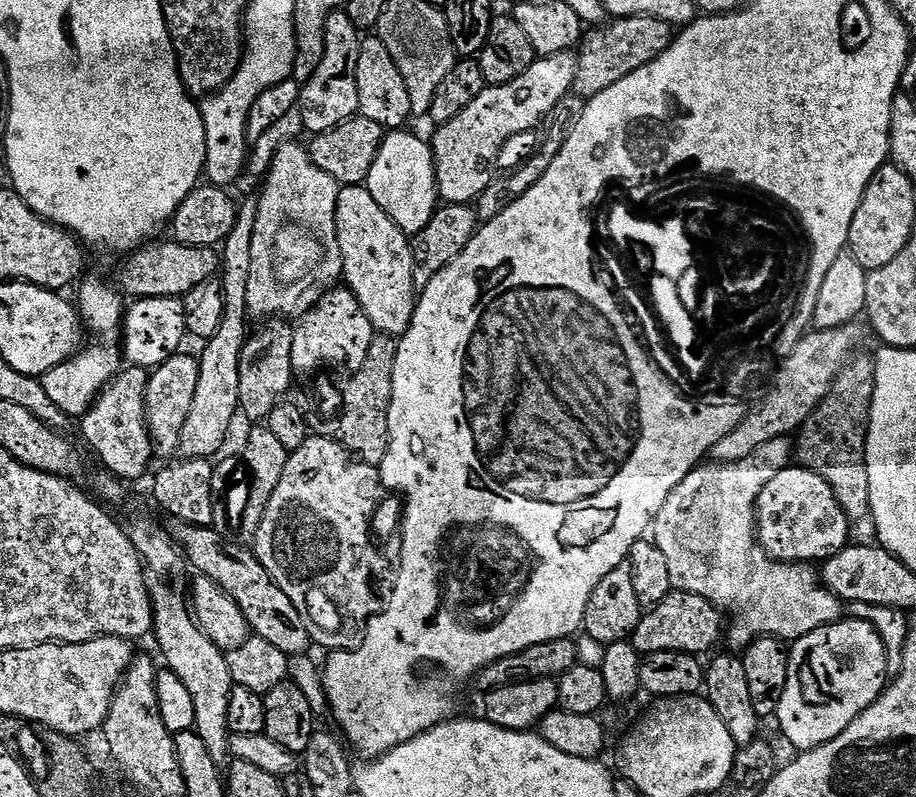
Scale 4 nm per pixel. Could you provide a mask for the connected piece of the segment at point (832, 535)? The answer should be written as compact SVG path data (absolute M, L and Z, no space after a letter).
M789 466L774 474L756 499L756 539L769 558L784 564L829 560L849 547L848 527L848 515L840 509L826 478L803 466Z

